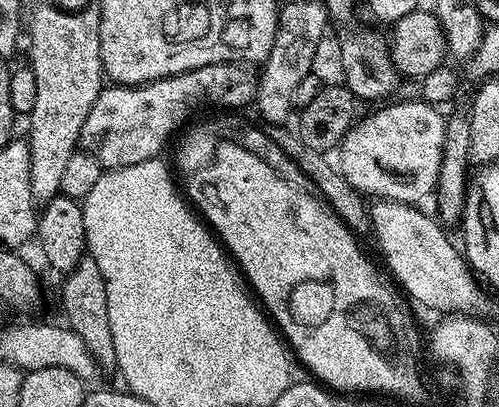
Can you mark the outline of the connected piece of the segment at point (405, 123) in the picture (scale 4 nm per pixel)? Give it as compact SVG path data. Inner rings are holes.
M398 102L378 106L381 108L374 115L367 116L365 120L362 118L346 133L339 144L339 152L341 151L339 170L342 177L356 191L360 191L362 196L373 195L374 200L389 199L393 203L417 205L422 202L420 199L425 199L428 195L430 198L437 189L440 163L443 161L446 116L442 112L437 112L440 110L431 103Z

